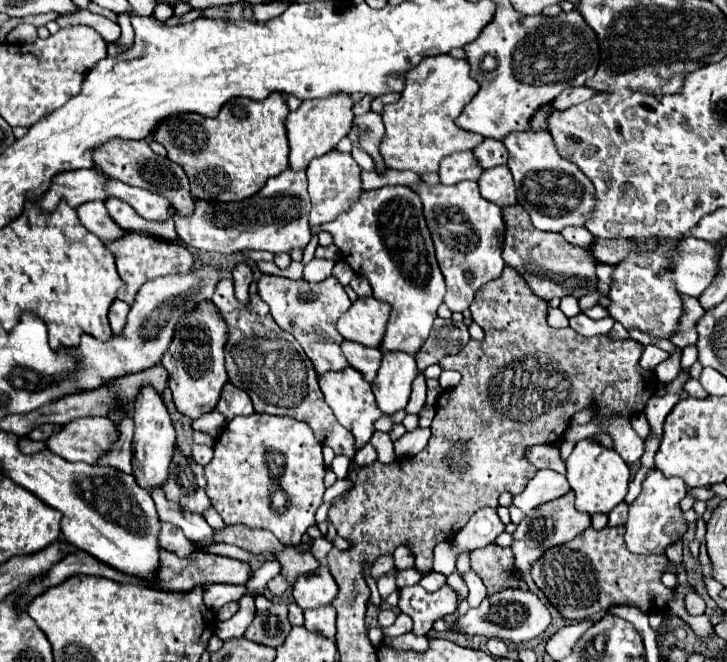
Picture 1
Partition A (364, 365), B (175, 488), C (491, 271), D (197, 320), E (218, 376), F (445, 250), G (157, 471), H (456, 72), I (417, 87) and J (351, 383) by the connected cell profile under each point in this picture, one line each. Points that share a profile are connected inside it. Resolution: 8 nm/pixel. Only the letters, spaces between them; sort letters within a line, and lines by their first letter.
A
B
C F
D E
G
H I
J

